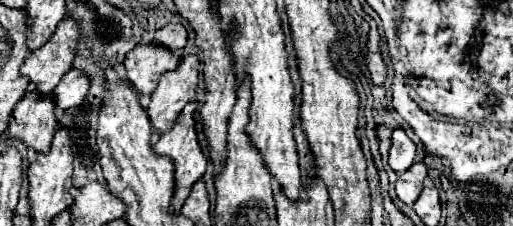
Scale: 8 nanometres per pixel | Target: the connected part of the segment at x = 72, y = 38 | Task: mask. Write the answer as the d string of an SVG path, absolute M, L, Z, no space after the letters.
M69 16L67 24L57 26L57 32L51 40L25 58L21 74L29 76L29 82L35 84L37 92L51 94L63 74L73 68L73 58L77 54L81 36L83 30L77 26L75 18Z

